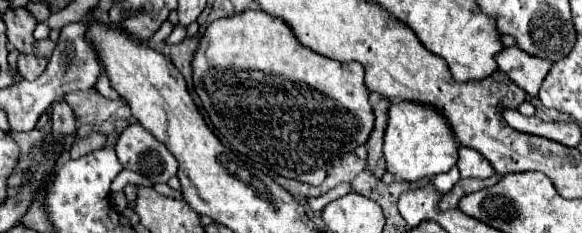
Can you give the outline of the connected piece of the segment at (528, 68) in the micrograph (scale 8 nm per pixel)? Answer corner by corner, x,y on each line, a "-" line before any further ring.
518,46
502,50
496,56
496,62
498,68
506,72
514,82
518,82
518,86
530,96
538,96
538,90
552,66
552,62
546,62
544,58
534,58

